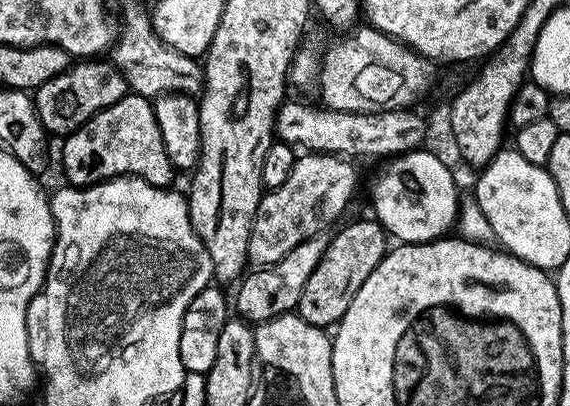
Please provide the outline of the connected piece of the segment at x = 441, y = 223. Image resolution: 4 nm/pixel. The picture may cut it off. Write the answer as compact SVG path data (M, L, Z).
M407 151L405 155L396 155L378 175L374 188L370 191L370 199L374 202L373 218L381 223L382 228L391 236L394 235L399 244L431 243L451 234L450 226L455 226L460 210L458 187L454 184L454 175L446 168L446 163L438 155L422 155L418 151Z

